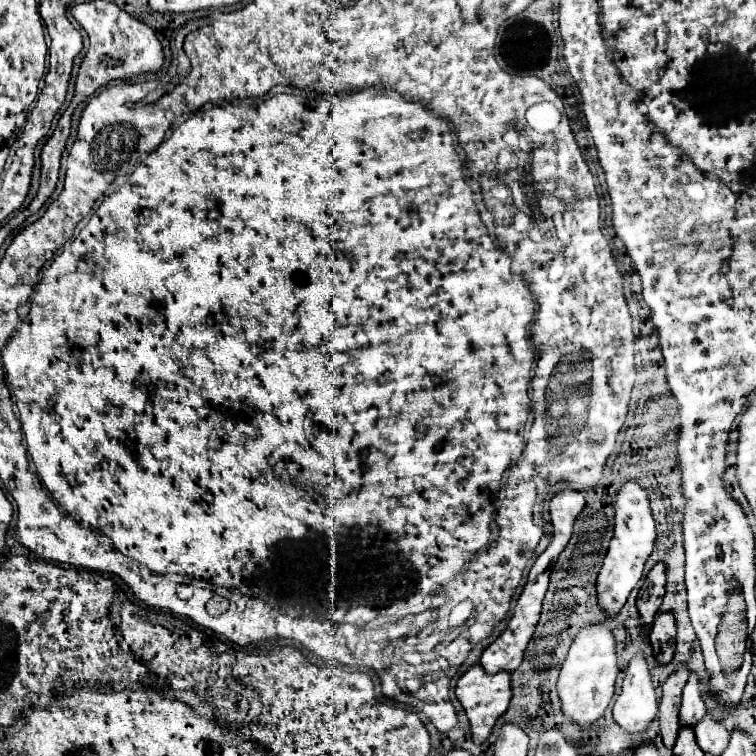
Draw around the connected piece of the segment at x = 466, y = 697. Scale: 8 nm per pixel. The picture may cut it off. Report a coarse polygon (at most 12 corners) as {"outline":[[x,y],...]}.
{"outline":[[474,664],[456,696],[482,744],[510,704],[510,672]]}

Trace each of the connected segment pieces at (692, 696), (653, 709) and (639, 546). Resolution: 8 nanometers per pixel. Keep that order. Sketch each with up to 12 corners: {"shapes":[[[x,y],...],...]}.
{"shapes":[[[696,672],[682,692],[680,724],[692,726],[706,712]],[[636,654],[614,702],[614,720],[646,730],[658,702],[644,656]],[[628,480],[596,582],[610,616],[640,580],[656,540],[648,492]]]}

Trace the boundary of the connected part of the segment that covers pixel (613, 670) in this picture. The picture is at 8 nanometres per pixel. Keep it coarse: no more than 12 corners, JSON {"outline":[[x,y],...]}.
{"outline":[[582,626],[560,668],[562,712],[582,728],[614,696],[614,632]]}

